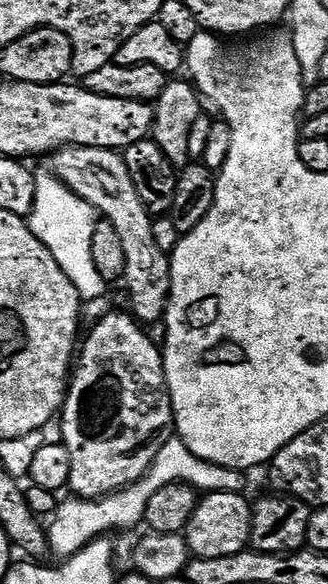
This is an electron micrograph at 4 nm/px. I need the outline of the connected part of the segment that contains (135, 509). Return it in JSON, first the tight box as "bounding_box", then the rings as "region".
{"bounding_box":[46,436,244,560],"region":[[[178,436],[168,437],[147,477],[136,482],[134,486],[128,486],[126,490],[116,490],[105,498],[88,500],[71,496],[68,497],[68,502],[60,501],[50,519],[51,526],[49,522],[46,527],[47,545],[50,553],[56,554],[59,560],[72,558],[77,551],[84,550],[96,538],[110,535],[110,530],[127,530],[130,526],[140,525],[145,516],[145,508],[149,504],[149,496],[153,496],[153,492],[160,488],[165,488],[165,484],[184,482],[200,492],[237,494],[244,489],[243,478],[244,475],[240,471],[221,468],[217,464],[209,464],[193,456],[193,452],[189,452],[189,448]]]}

